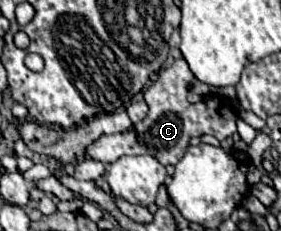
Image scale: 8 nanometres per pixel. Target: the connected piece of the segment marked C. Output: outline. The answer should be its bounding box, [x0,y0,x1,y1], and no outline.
[85,68,237,166]

